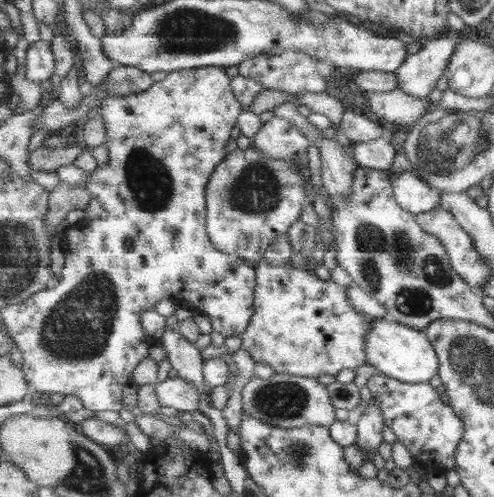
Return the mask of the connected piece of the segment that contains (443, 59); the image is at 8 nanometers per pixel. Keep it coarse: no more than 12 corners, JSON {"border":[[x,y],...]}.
{"border":[[459,42],[422,44],[393,72],[399,89],[427,98],[447,73]]}

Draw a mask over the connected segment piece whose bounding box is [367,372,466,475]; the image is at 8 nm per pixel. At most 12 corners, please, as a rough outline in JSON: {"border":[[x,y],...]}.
{"border":[[429,382],[367,384],[416,465],[444,474],[465,421]]}

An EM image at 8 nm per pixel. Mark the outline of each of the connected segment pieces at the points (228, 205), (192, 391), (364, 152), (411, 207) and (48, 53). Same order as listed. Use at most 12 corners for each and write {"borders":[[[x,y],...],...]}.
{"borders":[[[234,147],[207,188],[217,249],[257,267],[299,223],[306,162]],[[183,378],[156,384],[162,406],[199,410],[199,390]],[[388,138],[357,143],[363,168],[389,171],[397,154]],[[413,170],[391,172],[397,203],[415,216],[441,206]],[[49,37],[31,43],[27,76],[35,82],[55,75]]]}

